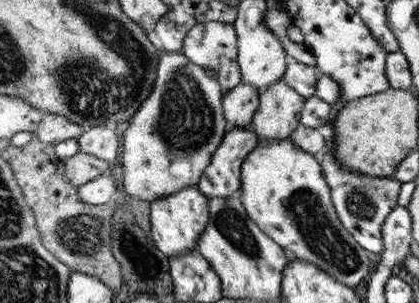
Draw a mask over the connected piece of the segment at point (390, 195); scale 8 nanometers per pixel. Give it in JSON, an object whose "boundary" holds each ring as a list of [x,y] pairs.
{"boundary":[[[334,135],[326,141],[326,147],[327,153],[323,155],[322,170],[325,172],[326,182],[333,193],[334,208],[342,221],[342,226],[354,236],[354,240],[361,247],[375,254],[382,254],[382,225],[390,216],[391,210],[398,207],[401,184],[393,178],[361,175],[343,167],[337,157],[337,138],[334,138]]]}

